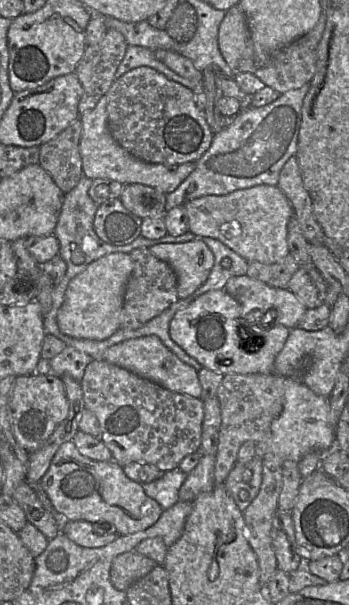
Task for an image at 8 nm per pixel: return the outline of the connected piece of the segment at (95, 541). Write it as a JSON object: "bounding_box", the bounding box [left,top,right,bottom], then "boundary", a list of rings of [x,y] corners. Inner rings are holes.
{"bounding_box":[61,520,119,548],"boundary":[[[67,520],[61,527],[61,533],[75,543],[89,548],[105,546],[119,535],[110,523],[86,520]]]}

